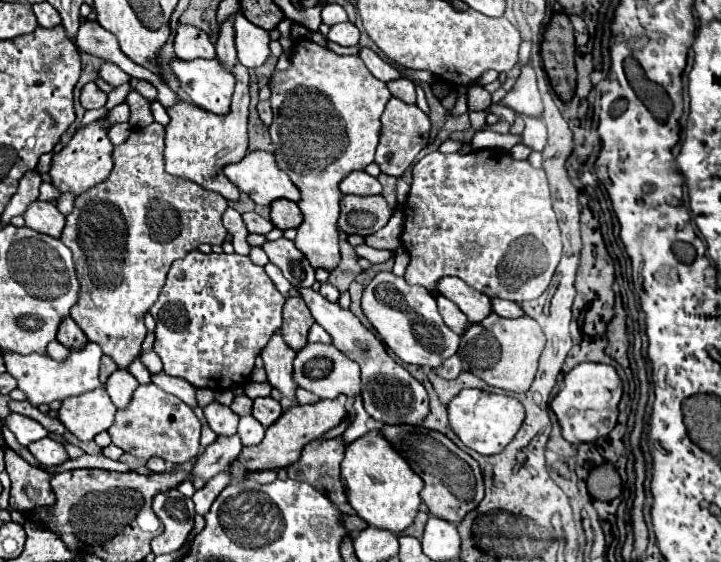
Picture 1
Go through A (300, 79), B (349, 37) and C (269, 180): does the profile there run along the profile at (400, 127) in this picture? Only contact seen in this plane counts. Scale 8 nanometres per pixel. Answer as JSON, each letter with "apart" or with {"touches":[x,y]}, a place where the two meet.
{"A":{"touches":[379,128]},"B":"apart","C":"apart"}

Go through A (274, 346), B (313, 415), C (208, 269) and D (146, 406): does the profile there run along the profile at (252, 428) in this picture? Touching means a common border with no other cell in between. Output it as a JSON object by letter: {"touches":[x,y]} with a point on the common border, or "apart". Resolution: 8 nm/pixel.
{"A":"apart","B":{"touches":[260,441]},"C":"apart","D":"apart"}

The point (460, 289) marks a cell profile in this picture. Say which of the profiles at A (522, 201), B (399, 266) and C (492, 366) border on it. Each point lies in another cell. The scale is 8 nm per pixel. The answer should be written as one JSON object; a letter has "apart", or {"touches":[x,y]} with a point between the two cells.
{"A":{"touches":[464,282]},"B":"apart","C":{"touches":[482,319]}}

